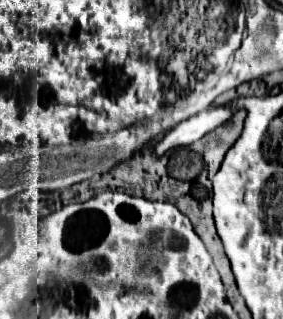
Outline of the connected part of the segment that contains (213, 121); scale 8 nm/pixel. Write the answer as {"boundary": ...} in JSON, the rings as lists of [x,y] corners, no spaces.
{"boundary":[[[227,104],[211,106],[211,108],[207,108],[207,110],[199,112],[199,114],[183,120],[169,134],[165,134],[165,138],[155,146],[155,154],[161,156],[169,148],[193,144],[199,138],[203,138],[205,134],[213,132],[217,126],[225,124],[227,120],[231,120],[231,116],[233,116],[233,110]]]}

